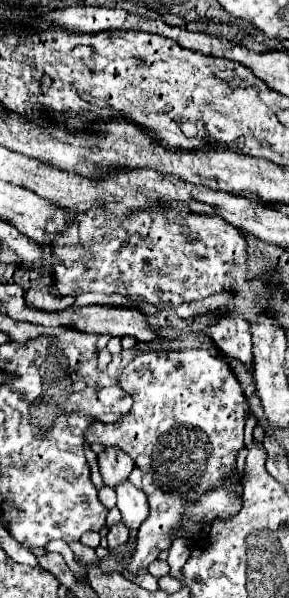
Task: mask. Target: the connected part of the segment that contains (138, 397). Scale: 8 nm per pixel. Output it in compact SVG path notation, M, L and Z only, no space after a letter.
M199 348L143 352L125 366L119 376L119 384L133 396L129 414L113 424L89 424L85 430L85 442L123 448L123 452L129 454L143 472L143 492L147 494L151 512L137 532L137 548L131 558L131 570L135 572L145 570L153 560L157 560L159 552L171 546L171 528L175 528L175 520L179 520L179 512L183 512L183 500L187 500L187 496L207 492L211 484L219 484L219 476L223 476L227 468L235 468L237 452L243 446L247 400L231 366Z

